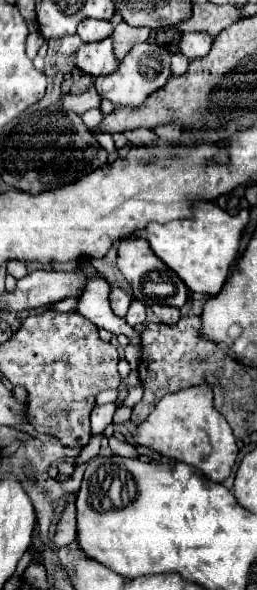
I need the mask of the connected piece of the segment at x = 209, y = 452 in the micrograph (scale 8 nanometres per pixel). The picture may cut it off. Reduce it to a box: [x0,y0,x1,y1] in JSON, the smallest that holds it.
[135,384,237,482]

